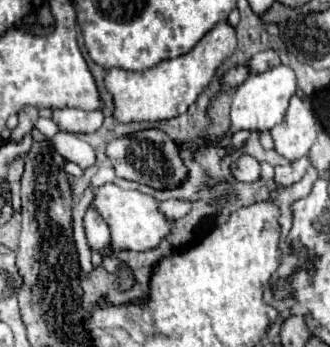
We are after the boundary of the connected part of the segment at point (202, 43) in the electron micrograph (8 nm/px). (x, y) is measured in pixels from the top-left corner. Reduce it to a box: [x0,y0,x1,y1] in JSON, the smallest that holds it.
[105,22,235,124]

